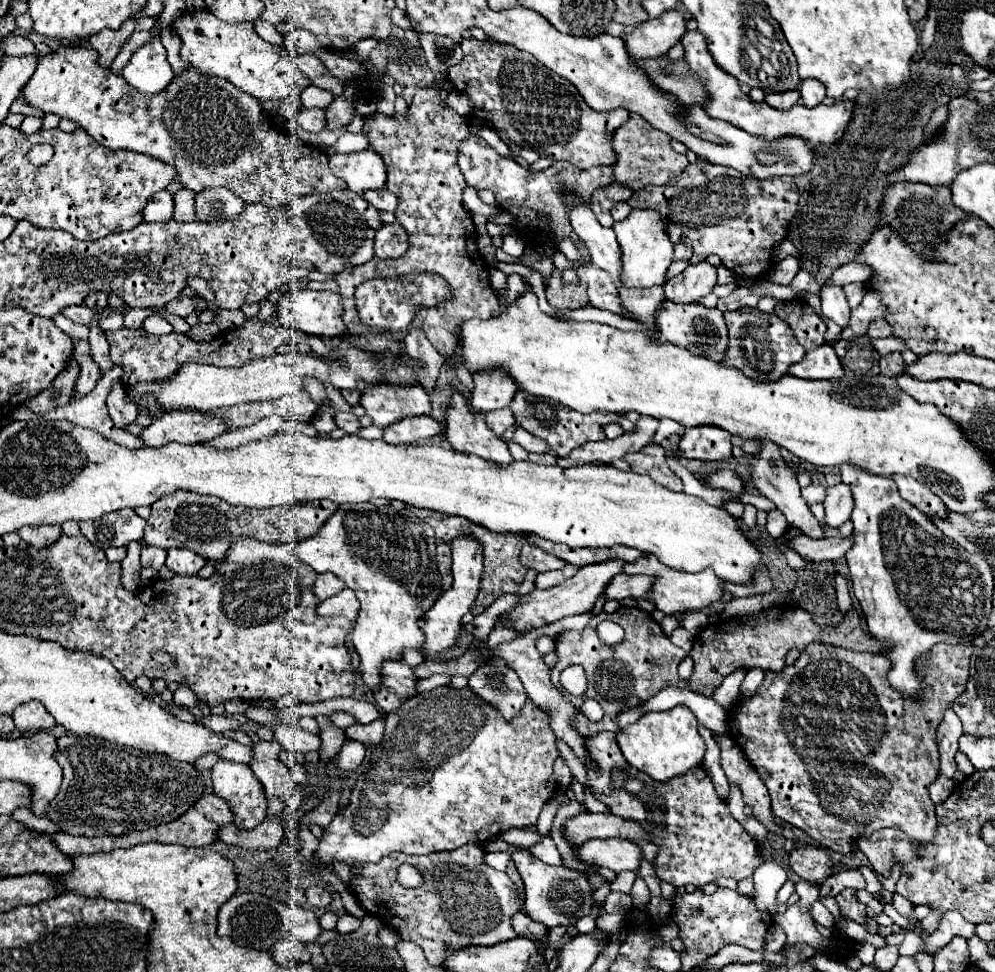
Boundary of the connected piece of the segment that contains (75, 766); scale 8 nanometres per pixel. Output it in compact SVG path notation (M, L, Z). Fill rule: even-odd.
M62 735L56 739L56 745L58 745L56 761L64 771L64 779L56 799L46 809L46 817L52 823L56 823L62 833L68 835L120 837L176 821L202 797L206 787L200 771L192 763L182 763L162 753L144 753L136 749L126 749L110 741L100 741L96 737L82 737L82 735Z

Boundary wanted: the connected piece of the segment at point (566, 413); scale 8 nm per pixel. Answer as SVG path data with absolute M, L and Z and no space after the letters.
M518 389L518 393L514 395L510 409L516 417L516 425L526 429L528 433L544 439L554 455L558 457L566 457L572 449L588 443L588 441L602 441L604 439L604 429L602 425L598 425L598 415L584 415L578 411L572 411L570 407L564 407L562 403L556 403L552 399L544 399L544 397L534 397L522 389Z

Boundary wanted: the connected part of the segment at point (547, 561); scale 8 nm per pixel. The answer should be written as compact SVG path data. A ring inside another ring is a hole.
M526 543L522 547L520 563L524 563L524 567L536 569L536 571L554 571L554 569L564 569L566 567L564 559L558 559L558 557L542 551L540 547L530 545L530 543Z

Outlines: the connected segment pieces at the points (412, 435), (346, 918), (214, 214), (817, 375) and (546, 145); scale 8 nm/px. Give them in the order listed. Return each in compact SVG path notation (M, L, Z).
M428 415L400 419L388 427L384 427L382 439L388 443L416 443L422 439L430 439L442 433L442 423Z
M340 915L338 925L336 925L336 929L340 933L352 933L356 927L360 927L360 919L352 917L352 915Z
M206 189L196 195L196 219L212 221L212 219L232 219L232 215L240 215L244 201L228 189Z
M822 345L808 351L800 363L788 369L788 373L800 379L838 379L844 371L832 345Z
M464 39L460 47L466 57L460 65L450 67L448 79L454 89L474 101L474 115L480 121L504 129L514 143L536 151L540 157L570 161L576 167L616 163L612 135L628 121L628 111L610 111L608 115L592 111L572 83L556 77L532 55L512 45Z

